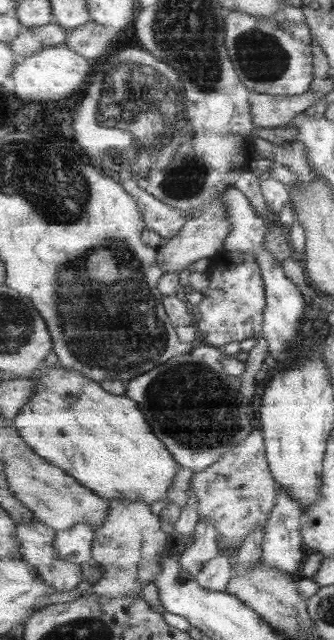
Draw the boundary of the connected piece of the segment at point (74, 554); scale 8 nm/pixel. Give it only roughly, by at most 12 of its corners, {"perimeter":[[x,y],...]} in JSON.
{"perimeter":[[83,522],[55,534],[64,562],[93,559],[96,530]]}

